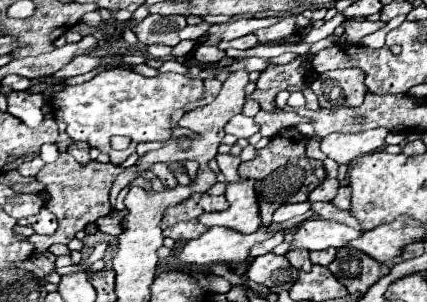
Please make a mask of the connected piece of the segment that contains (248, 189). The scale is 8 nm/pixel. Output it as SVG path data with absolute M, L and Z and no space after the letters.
M254 180L226 184L226 194L228 194L230 208L224 212L212 212L212 214L200 216L200 224L228 226L244 234L256 232L262 222L258 214L258 198L254 192Z

